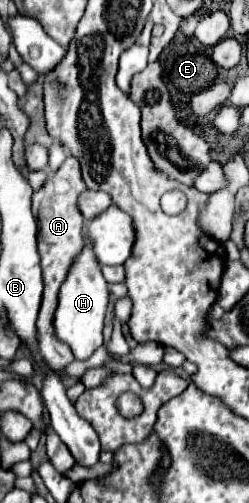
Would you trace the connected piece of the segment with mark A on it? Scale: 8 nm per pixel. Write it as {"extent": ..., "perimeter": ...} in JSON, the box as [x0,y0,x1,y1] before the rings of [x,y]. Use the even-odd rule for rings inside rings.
{"extent":[32,156,88,372],"perimeter":[[[68,156],[64,164],[38,188],[32,196],[32,212],[38,222],[38,252],[40,252],[40,264],[42,264],[42,278],[44,278],[44,294],[42,294],[42,308],[38,316],[38,340],[40,340],[40,354],[50,364],[52,370],[60,372],[70,362],[74,362],[74,354],[70,348],[54,338],[52,332],[52,316],[58,304],[58,288],[66,278],[66,272],[72,264],[72,258],[82,248],[82,230],[84,230],[84,216],[78,212],[78,196],[88,190],[86,184],[82,184],[82,172],[78,160],[74,156]]]}

